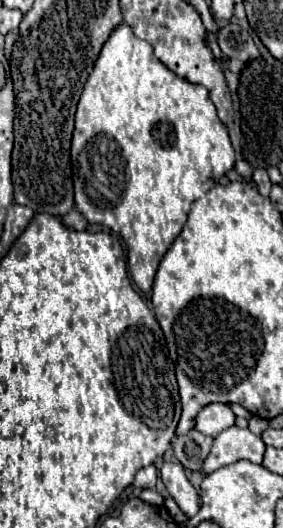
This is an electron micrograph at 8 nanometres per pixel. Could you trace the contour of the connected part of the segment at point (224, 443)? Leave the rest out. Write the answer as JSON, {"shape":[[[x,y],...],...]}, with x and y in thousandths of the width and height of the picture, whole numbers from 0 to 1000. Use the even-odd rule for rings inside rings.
{"shape":[[[834,805],[792,813],[784,820],[770,820],[756,828],[749,850],[735,858],[735,866],[721,869],[707,892],[721,900],[834,877],[848,869],[876,869],[890,877],[926,877],[940,843],[926,839],[919,828],[905,828],[898,820],[883,820],[883,813],[848,813]]]}

